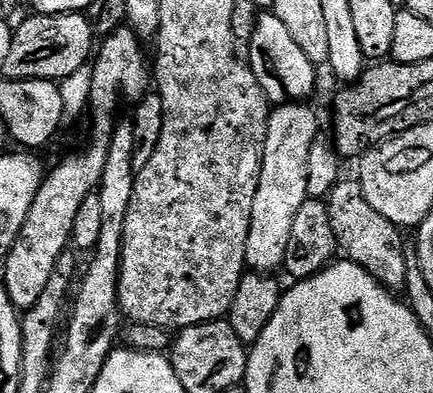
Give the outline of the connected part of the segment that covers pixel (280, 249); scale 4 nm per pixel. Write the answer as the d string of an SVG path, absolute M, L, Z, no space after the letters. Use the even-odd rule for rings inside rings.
M305 103L276 106L269 115L265 154L261 160L259 187L255 191L255 207L251 207L251 227L247 235L245 264L253 271L277 271L285 264L287 242L299 207L310 200L307 191L307 163L311 147L319 140L317 117Z

